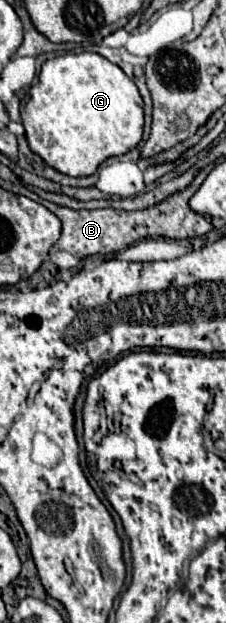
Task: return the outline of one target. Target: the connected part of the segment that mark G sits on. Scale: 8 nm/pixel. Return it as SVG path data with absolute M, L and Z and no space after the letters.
M94 52L64 54L44 62L38 84L30 88L22 124L32 152L50 168L82 178L94 174L104 160L124 156L140 144L144 130L142 106L136 84L122 68Z

